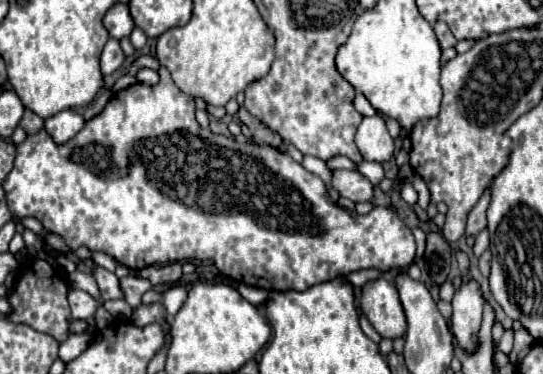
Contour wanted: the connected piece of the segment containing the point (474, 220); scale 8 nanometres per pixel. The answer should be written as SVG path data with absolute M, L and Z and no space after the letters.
M487 189L483 193L483 197L479 199L479 203L471 209L469 213L469 219L467 219L467 227L465 227L465 235L477 235L479 231L483 231L487 227L487 207L489 207L489 201L491 201L491 191Z

